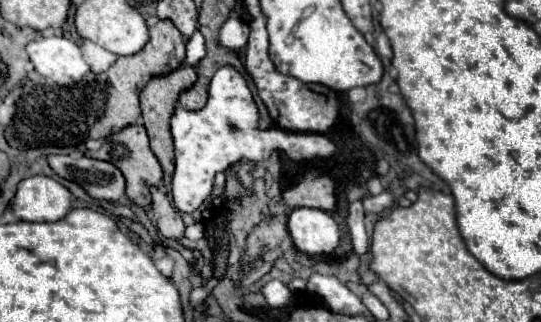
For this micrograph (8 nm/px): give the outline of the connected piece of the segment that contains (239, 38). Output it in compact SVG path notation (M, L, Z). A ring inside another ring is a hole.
M227 19L225 25L221 27L219 41L223 47L235 51L241 55L247 49L247 39L249 39L249 25L241 19Z

